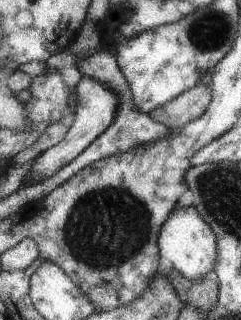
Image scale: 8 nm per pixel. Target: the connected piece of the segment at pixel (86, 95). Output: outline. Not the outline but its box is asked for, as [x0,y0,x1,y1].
[24,77,120,185]

